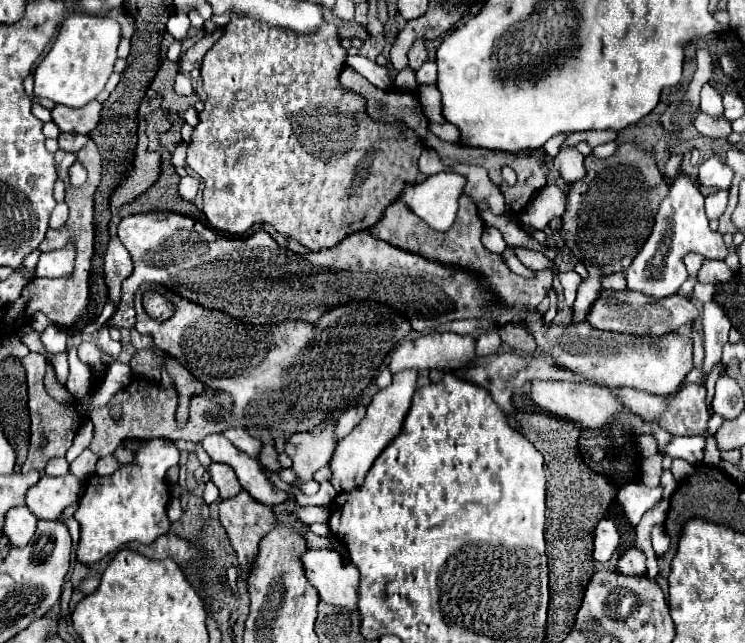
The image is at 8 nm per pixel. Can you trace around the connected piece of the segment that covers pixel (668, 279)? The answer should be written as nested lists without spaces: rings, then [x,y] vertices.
[[[679,173],[679,177],[671,183],[667,197],[661,201],[651,235],[647,237],[643,249],[637,253],[627,275],[627,289],[637,289],[643,293],[653,293],[653,297],[673,295],[685,281],[685,263],[683,257],[687,253],[699,253],[705,259],[725,261],[729,257],[729,247],[723,243],[719,233],[709,229],[709,221],[703,213],[703,195],[699,187],[691,181],[691,175]]]

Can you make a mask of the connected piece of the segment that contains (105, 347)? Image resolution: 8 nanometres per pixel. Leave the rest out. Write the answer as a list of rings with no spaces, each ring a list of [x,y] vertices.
[[[101,329],[99,331],[99,341],[97,341],[97,345],[99,345],[99,349],[105,353],[105,355],[109,355],[109,357],[113,357],[113,359],[117,359],[119,357],[119,353],[121,353],[121,343],[117,343],[117,341],[113,341],[111,337],[109,337],[109,329]]]

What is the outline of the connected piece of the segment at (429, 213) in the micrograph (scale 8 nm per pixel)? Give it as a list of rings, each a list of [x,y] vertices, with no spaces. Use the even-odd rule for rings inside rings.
[[[441,171],[415,185],[405,185],[399,201],[419,215],[431,229],[447,231],[457,213],[457,199],[465,187],[465,177]]]

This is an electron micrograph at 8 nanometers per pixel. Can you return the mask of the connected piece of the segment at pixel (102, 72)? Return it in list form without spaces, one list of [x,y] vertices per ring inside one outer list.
[[[71,15],[63,21],[61,31],[49,53],[39,61],[35,77],[35,97],[47,97],[53,103],[81,107],[93,101],[105,87],[117,61],[121,27],[115,19],[99,15]]]

